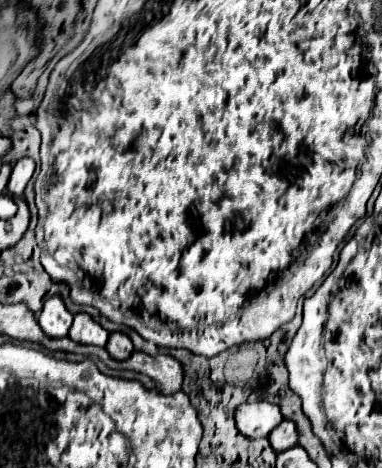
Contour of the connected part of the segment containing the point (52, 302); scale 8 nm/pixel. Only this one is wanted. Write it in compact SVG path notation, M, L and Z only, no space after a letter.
M60 295L50 297L44 303L42 313L38 315L38 323L44 329L46 337L66 337L68 329L72 325L72 313L64 307Z

